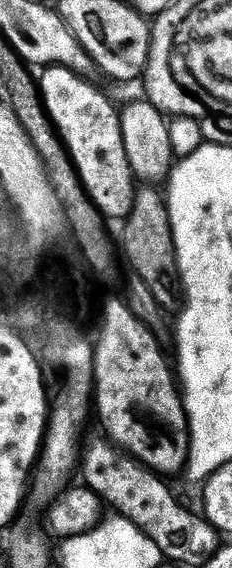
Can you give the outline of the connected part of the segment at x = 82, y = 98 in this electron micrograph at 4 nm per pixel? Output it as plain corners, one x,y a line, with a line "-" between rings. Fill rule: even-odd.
52,65
44,68
38,74
39,93
43,96
43,106
51,116
51,122
55,124
60,137
67,145
67,150
71,153
71,160
75,162
79,178
83,180
83,185
87,193
93,199
93,203
102,211
104,217
108,219
126,219
133,211
135,194
137,192
137,182
135,175
129,167
129,155
125,155
125,139
121,135
120,110
115,109
115,105
101,93
92,82
84,77
78,77
73,71
69,71
60,65

